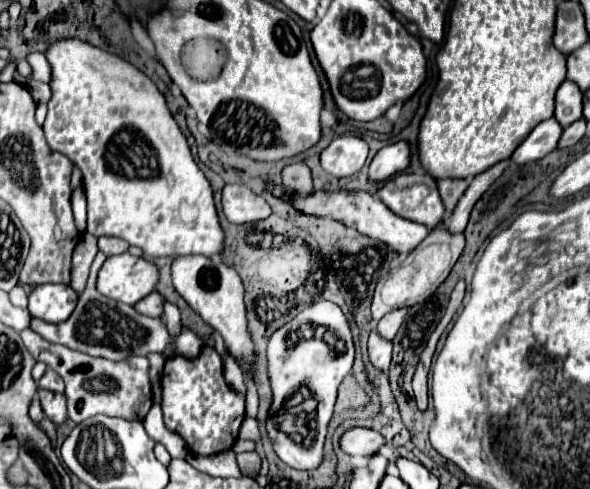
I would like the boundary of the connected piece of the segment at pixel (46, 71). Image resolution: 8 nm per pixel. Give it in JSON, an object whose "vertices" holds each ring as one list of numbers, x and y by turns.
{"vertices":[[32,53,32,55,28,55,28,61,30,61,32,69,34,69,34,75,32,75,28,81,32,81,32,79,38,79,38,81,44,81,44,83,50,83,50,81,52,81,50,63,48,63,48,59,46,59,42,53]]}

